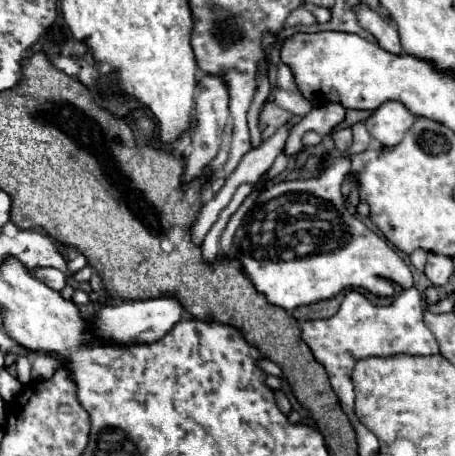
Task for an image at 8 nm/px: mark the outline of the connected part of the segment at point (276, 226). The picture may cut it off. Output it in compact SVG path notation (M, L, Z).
M357 123L353 129L353 145L339 153L335 161L313 179L299 179L299 181L283 181L271 187L265 187L259 197L255 199L253 207L243 217L241 227L233 237L233 251L231 255L241 263L243 273L253 281L255 289L267 297L271 305L277 305L285 311L293 311L299 305L317 303L323 299L331 299L347 287L363 287L375 295L387 297L395 295L397 287L409 289L413 287L413 275L403 259L387 245L383 237L367 229L357 217L353 217L341 197L341 183L349 171L349 155L367 151L371 143L371 135L365 129L365 123Z

